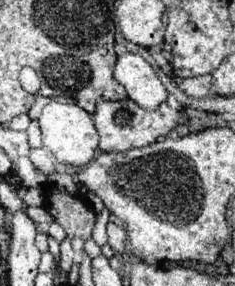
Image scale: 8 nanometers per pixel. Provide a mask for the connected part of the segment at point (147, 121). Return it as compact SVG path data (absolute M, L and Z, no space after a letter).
M122 100L122 102L100 102L96 106L94 114L94 126L100 134L100 150L104 152L126 152L130 148L142 148L158 138L166 136L174 126L186 122L186 114L180 110L170 110L170 106L164 102L158 106L158 110L144 110L134 100Z

